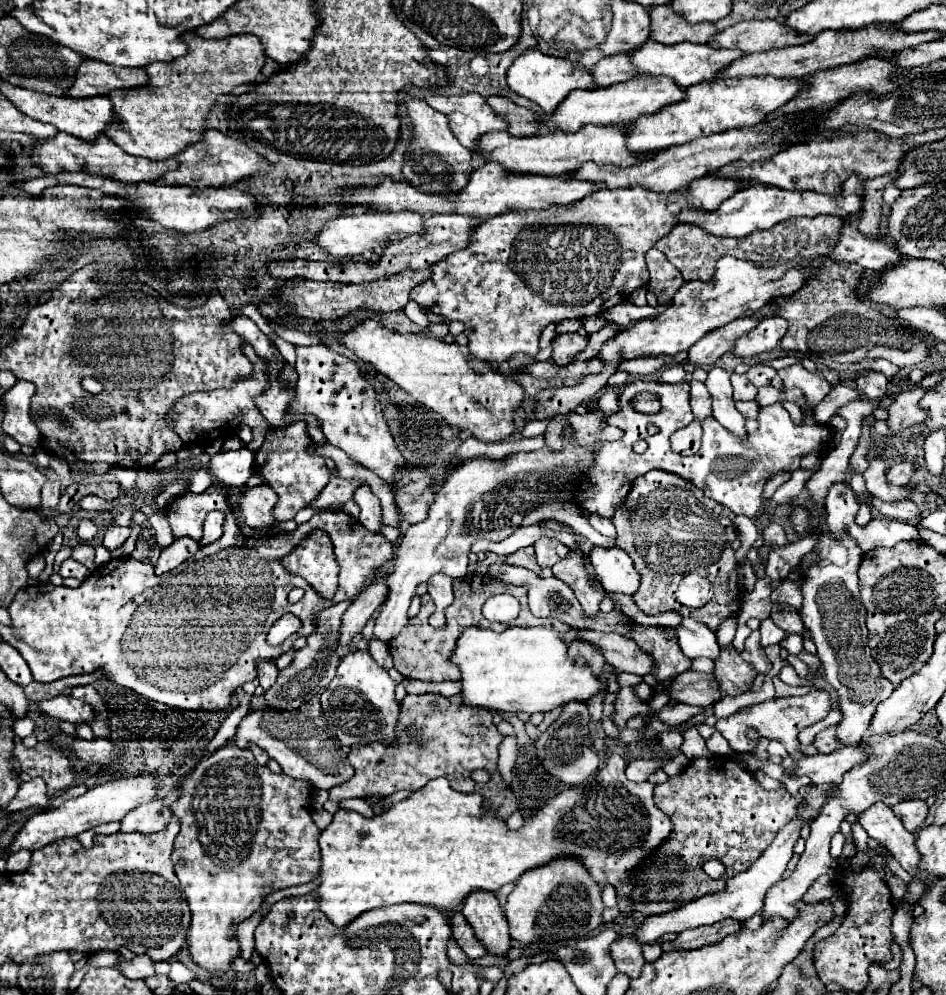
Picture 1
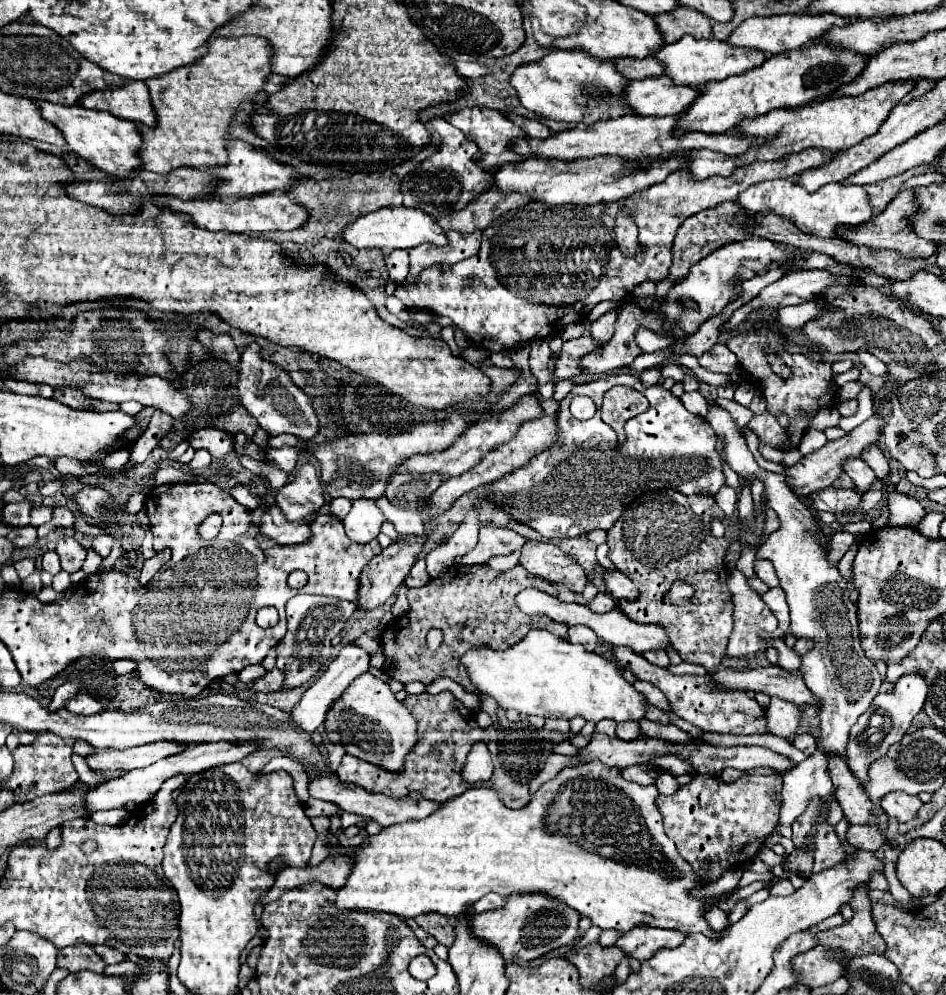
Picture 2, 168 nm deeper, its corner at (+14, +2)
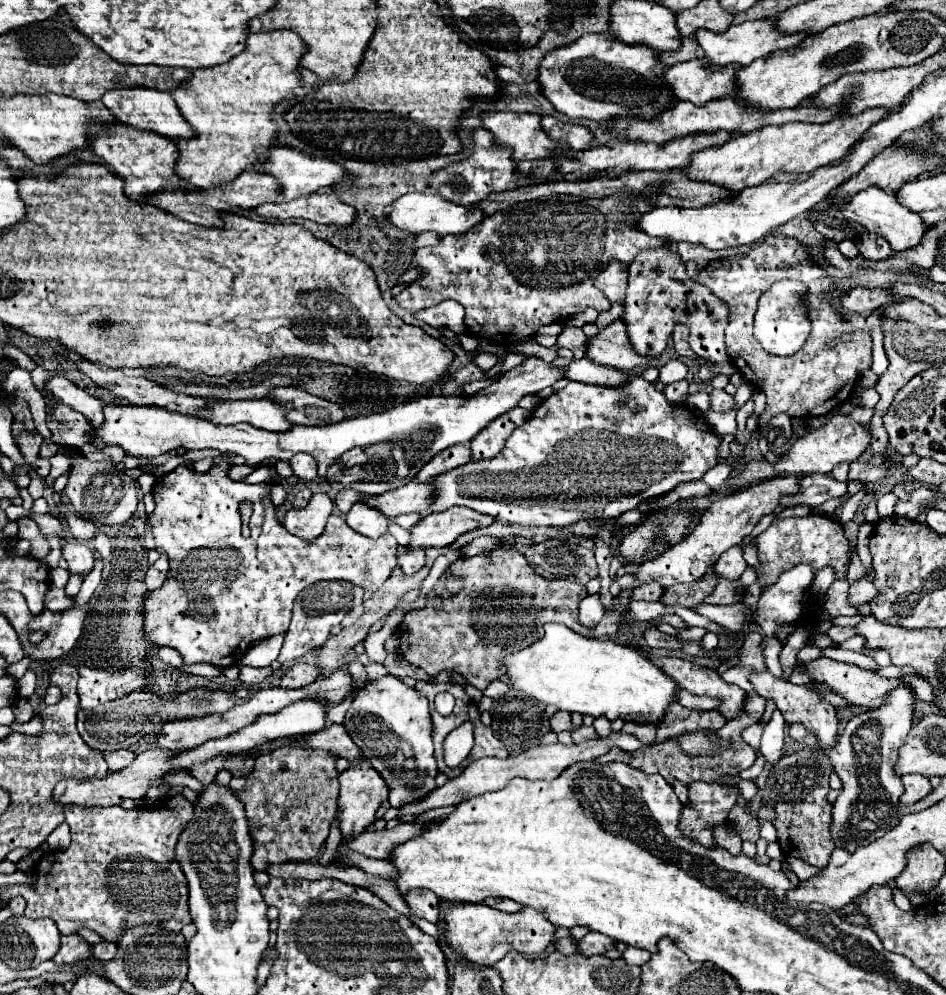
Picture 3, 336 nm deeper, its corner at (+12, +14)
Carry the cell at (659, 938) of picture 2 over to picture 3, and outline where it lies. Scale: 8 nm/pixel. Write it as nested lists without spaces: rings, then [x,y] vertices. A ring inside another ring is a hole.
[[[590,932],[580,940],[580,954],[594,956],[594,954],[606,954],[608,950],[616,948],[616,940],[610,936],[604,936],[600,932]]]

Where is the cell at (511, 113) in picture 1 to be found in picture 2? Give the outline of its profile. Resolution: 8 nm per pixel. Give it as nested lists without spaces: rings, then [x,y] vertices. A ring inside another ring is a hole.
[[[506,114],[506,116],[508,116],[514,124],[522,126],[522,128],[526,130],[526,134],[528,134],[528,136],[532,136],[532,138],[546,138],[546,136],[554,134],[548,126],[540,124],[538,120],[528,120],[528,118],[522,118],[522,116],[516,116],[516,114]]]

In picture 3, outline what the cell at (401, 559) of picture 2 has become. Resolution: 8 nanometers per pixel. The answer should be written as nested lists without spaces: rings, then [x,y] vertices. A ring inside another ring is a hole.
[[[448,508],[444,512],[432,512],[424,516],[414,528],[410,528],[412,540],[402,550],[420,550],[430,546],[448,546],[460,534],[478,526],[492,524],[494,518],[474,512],[470,508]]]

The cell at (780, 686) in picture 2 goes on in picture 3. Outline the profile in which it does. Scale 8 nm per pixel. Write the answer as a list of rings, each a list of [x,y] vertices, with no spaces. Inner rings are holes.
[[[816,658],[816,660],[810,660],[810,662],[802,662],[796,666],[802,674],[808,674],[814,682],[820,682],[820,684],[826,684],[832,688],[832,692],[840,694],[842,698],[846,698],[850,704],[854,706],[860,706],[860,708],[874,708],[874,706],[880,706],[884,702],[884,696],[894,688],[894,686],[900,686],[902,682],[898,678],[882,678],[882,676],[876,676],[872,674],[870,670],[862,670],[854,664],[844,664],[844,662],[836,662],[836,660],[830,660],[830,658]]]

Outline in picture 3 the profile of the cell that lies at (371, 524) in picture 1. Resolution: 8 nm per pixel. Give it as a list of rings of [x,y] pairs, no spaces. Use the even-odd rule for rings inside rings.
[[[356,502],[350,508],[350,512],[344,516],[344,520],[350,524],[352,530],[356,530],[358,534],[368,536],[368,538],[382,536],[388,528],[388,522],[390,522],[380,510],[368,506],[364,502]]]

